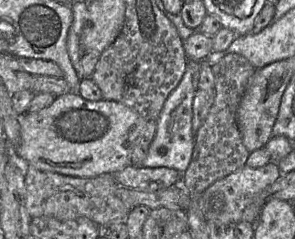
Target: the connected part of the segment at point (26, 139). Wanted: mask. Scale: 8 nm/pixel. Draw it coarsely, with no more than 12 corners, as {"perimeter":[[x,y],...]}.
{"perimeter":[[77,92],[18,116],[21,161],[80,178],[131,164],[143,119]]}

